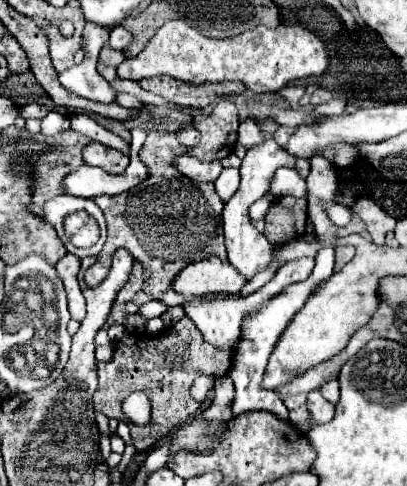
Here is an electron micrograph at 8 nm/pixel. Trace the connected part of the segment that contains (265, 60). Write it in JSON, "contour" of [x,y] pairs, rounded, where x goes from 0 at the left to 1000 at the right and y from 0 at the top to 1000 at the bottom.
{"contour":[[[430,39],[410,43],[342,113],[312,117],[287,138],[287,154],[297,163],[327,167],[415,154],[479,175],[509,167],[592,167],[607,183],[627,191],[681,191],[715,167],[799,150],[803,134],[808,117],[794,84],[769,64],[740,51],[690,51],[681,60],[636,51],[568,80],[514,80],[464,56],[455,43]]]}

